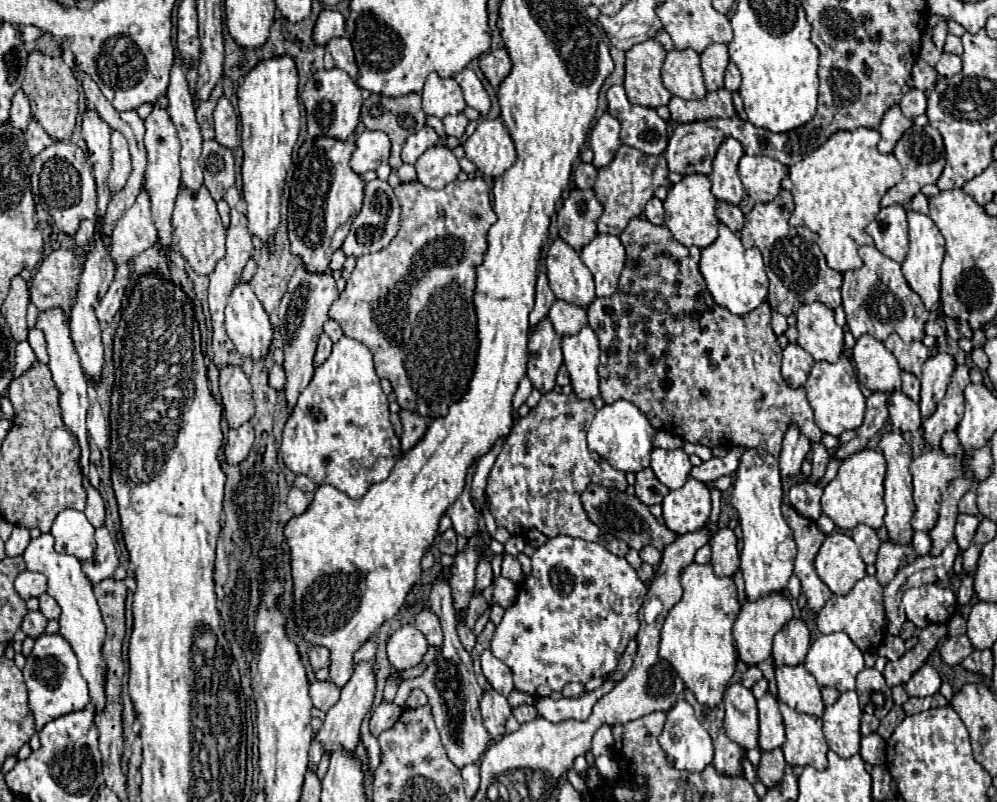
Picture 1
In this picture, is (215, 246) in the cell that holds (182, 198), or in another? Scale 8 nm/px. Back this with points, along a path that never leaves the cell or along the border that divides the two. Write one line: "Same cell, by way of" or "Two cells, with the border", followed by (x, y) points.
Same cell, by way of (203, 233)

